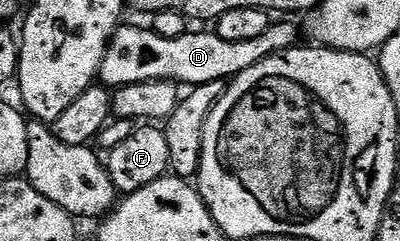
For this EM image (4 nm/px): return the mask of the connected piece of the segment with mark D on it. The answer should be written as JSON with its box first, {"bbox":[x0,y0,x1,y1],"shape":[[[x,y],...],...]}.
{"bbox":[100,19,298,87],"shape":[[[281,19],[270,24],[263,35],[247,43],[231,43],[215,31],[196,33],[190,31],[179,35],[179,39],[163,39],[163,35],[153,32],[152,28],[140,29],[137,25],[122,24],[109,42],[105,61],[101,64],[100,80],[109,87],[134,85],[144,81],[172,81],[181,87],[192,87],[211,83],[212,81],[228,82],[238,77],[247,67],[255,67],[272,53],[282,53],[298,44],[297,29],[292,20]]]}

